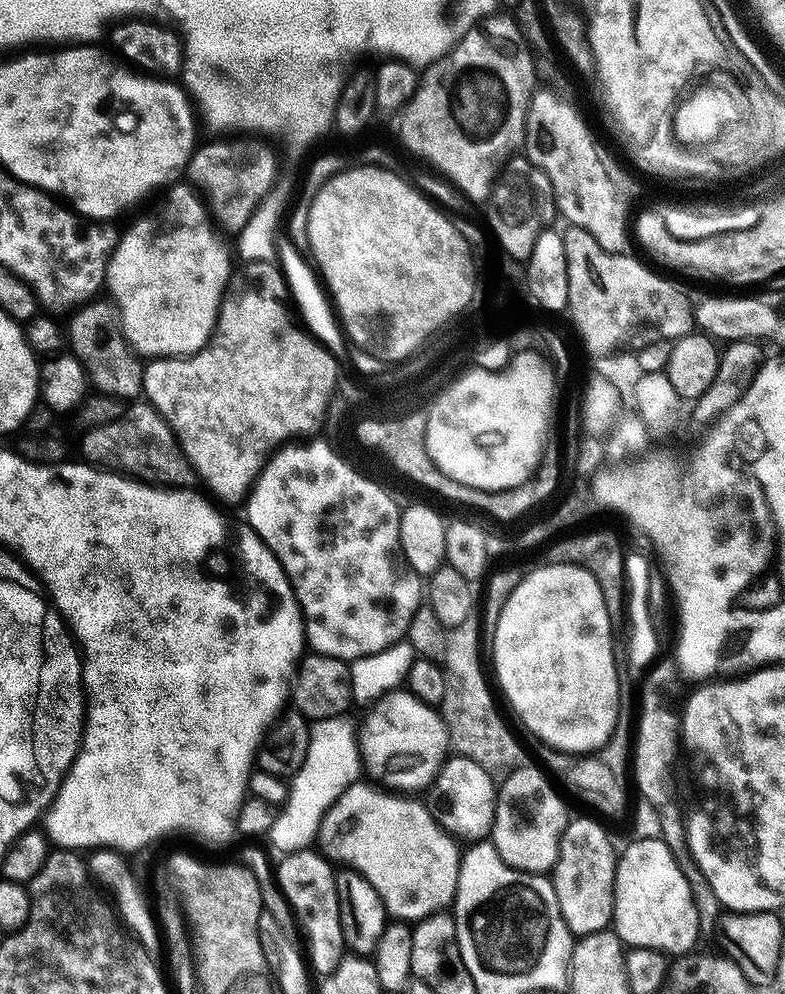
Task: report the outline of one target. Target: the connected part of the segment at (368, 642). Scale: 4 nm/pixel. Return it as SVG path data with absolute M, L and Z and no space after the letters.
M292 442L277 448L269 456L267 464L256 477L256 483L252 485L252 490L246 497L246 505L248 504L246 523L255 530L262 543L276 555L282 570L288 575L292 592L300 604L300 615L304 617L307 647L317 656L329 656L351 662L363 656L378 654L389 648L391 644L399 644L405 639L411 616L422 604L422 580L400 555L401 505L396 505L395 498L387 492L389 489L383 483L364 477L349 461L348 464L339 451L332 456L320 454L320 448L311 446L309 442Z

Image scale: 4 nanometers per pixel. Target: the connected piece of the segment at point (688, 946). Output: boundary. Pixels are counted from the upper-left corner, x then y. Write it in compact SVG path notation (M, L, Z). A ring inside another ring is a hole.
M636 838L633 841L625 846L624 852L622 848L616 861L612 903L612 924L616 935L628 948L649 948L665 954L691 953L697 947L696 939L702 925L690 894L690 882L660 838Z

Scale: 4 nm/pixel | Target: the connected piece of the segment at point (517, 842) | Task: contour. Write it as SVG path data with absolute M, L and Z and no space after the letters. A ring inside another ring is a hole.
M527 766L514 770L499 785L490 843L495 846L496 853L519 872L548 874L556 867L560 839L568 825L570 813L564 805L565 797L553 784L534 766Z

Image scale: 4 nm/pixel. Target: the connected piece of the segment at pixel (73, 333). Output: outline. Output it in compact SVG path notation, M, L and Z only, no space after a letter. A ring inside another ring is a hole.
M89 302L73 311L66 320L66 344L71 355L78 358L78 362L88 375L88 383L97 393L113 396L123 402L132 402L144 391L144 364L141 357L133 352L132 345L124 337L124 329L120 327L118 313L111 303L96 304Z

